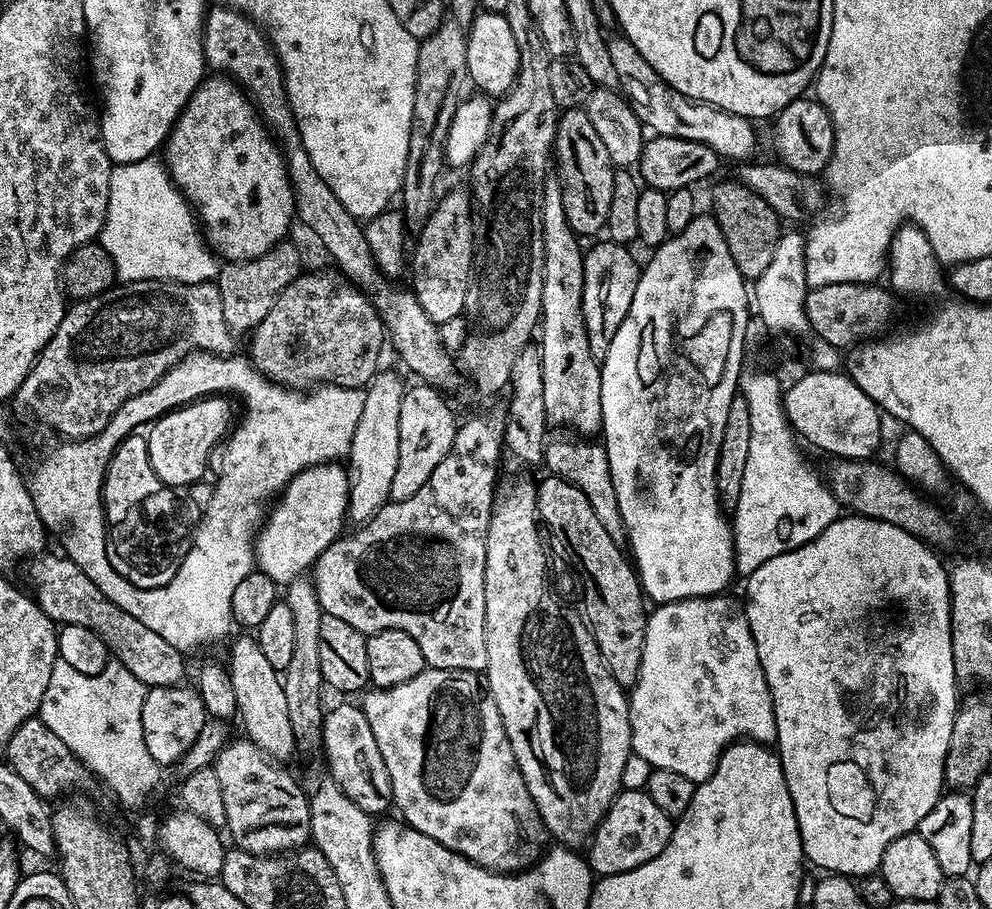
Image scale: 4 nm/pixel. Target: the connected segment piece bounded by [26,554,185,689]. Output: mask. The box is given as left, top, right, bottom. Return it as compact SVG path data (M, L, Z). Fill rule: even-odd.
M41 554L27 561L28 580L32 583L31 595L36 604L57 625L73 624L86 626L86 630L94 630L102 642L106 642L109 653L115 663L121 664L138 682L144 684L145 689L169 688L180 684L184 676L185 653L179 648L170 646L167 636L158 634L150 626L145 626L134 618L134 614L126 614L86 574L79 566L69 560L67 555L48 556Z

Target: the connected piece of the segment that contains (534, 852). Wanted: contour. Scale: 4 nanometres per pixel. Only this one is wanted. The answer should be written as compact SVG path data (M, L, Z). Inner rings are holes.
M425 667L424 671L419 672L414 678L410 678L410 682L402 682L398 686L389 688L372 688L364 698L365 700L362 701L364 717L366 722L370 722L370 730L374 730L378 750L382 750L382 762L386 762L386 770L390 774L392 783L392 803L395 811L398 810L404 815L401 816L403 823L407 824L409 828L434 838L434 842L442 842L442 846L454 850L459 856L465 856L470 862L488 868L492 872L509 874L523 872L544 855L546 845L550 840L548 830L540 820L538 810L534 806L534 798L530 798L530 790L526 790L526 782L518 770L518 762L514 758L510 738L504 729L502 714L494 702L491 690L482 679L481 673Z

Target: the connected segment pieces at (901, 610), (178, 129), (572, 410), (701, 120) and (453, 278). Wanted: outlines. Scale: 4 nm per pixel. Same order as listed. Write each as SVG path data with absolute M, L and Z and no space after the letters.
M829 530L818 534L818 538L806 542L802 546L798 546L786 554L778 554L778 558L770 558L770 562L762 562L762 566L758 566L758 570L754 570L754 574L746 577L746 584L748 584L746 611L752 637L754 638L754 646L758 646L758 662L762 662L762 670L766 674L766 682L770 686L770 694L774 702L774 714L776 715L776 739L774 744L778 749L780 765L786 778L786 786L790 790L790 798L796 807L798 830L802 838L805 861L811 867L813 864L816 868L825 868L823 871L828 874L839 874L849 878L863 878L879 873L882 854L886 854L886 846L890 846L890 842L894 842L894 838L902 838L902 834L917 831L922 818L926 818L926 814L930 814L930 810L934 810L934 806L940 800L946 788L944 783L944 763L946 762L946 754L950 746L950 734L954 730L954 718L958 707L958 695L956 696L958 681L954 674L954 654L952 653L952 603L950 602L950 582L948 581L949 569L946 564L944 568L943 562L928 549L931 547L925 541L919 540L914 534L899 530L880 530L884 532L836 531Z
M212 74L200 81L200 84L194 90L194 94L188 99L183 110L180 111L180 117L176 119L176 124L172 127L172 132L168 135L167 141L163 145L163 152L162 160L168 172L172 175L172 183L180 189L180 193L188 201L192 211L196 213L202 235L208 247L221 261L253 260L262 254L266 254L266 250L270 250L275 244L281 243L289 235L296 216L296 203L292 197L292 185L288 182L283 155L275 139L270 135L268 129L264 127L264 122L261 120L259 112L253 108L252 101L231 79L220 74Z
M549 178L544 182L544 197L542 198L542 238L544 239L544 281L542 282L542 306L540 314L542 317L542 327L538 332L538 347L542 358L542 398L546 398L546 414L548 415L549 425L556 426L561 424L564 428L573 428L573 433L579 434L584 438L592 438L602 429L602 378L600 377L601 361L594 358L590 350L590 338L586 334L586 322L582 314L582 290L584 289L584 252L580 248L581 241L572 231L570 222L567 221L566 210L563 208L563 194L560 189L559 179Z
M616 34L616 37L608 40L608 49L610 59L614 62L614 71L618 74L619 91L630 101L645 129L657 136L702 142L725 161L748 162L755 157L752 155L756 152L756 132L752 129L755 128L753 121L748 117L716 108L713 104L704 104L701 100L691 100L674 90L622 34Z
M456 188L435 201L432 213L415 237L416 249L410 252L411 291L437 326L464 312L464 299L471 280L476 225L473 197L465 189L464 192Z

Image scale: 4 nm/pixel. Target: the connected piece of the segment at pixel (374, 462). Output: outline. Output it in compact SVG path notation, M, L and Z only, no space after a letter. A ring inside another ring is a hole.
M377 371L364 392L362 418L358 418L352 449L346 457L350 465L347 519L351 523L353 520L356 526L377 515L380 507L388 503L390 482L394 482L394 470L398 470L398 420L402 414L406 384L400 381L398 373L384 371Z

